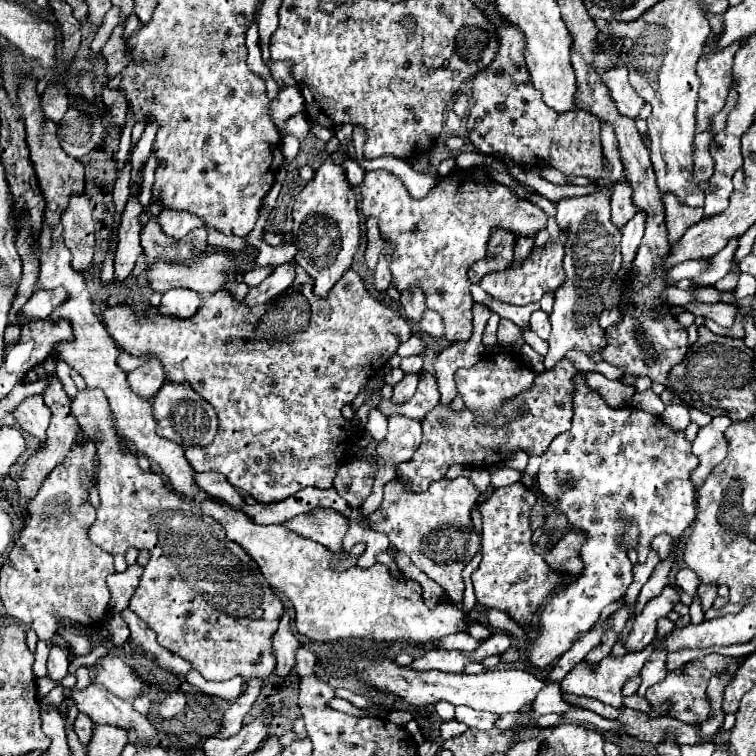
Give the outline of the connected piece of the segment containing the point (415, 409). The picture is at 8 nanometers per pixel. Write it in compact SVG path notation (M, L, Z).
M422 371L420 373L420 383L418 383L418 389L416 393L412 395L410 401L406 401L404 405L392 405L390 399L386 401L380 401L378 403L378 409L390 417L394 413L402 413L406 417L414 417L414 419L420 419L424 417L430 409L434 409L440 401L440 393L438 393L438 385L436 385L436 377L428 371Z

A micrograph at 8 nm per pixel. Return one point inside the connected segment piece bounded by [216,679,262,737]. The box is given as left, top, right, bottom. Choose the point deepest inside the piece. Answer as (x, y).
(241, 707)

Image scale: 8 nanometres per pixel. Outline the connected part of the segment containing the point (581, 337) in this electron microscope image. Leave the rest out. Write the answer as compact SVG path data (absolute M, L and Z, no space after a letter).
M602 187L586 197L566 197L558 201L556 223L560 229L568 225L570 237L564 257L566 281L554 293L554 311L550 315L552 333L548 337L550 349L544 355L546 369L552 369L558 361L562 361L570 349L594 355L606 345L606 335L598 325L598 315L604 311L600 305L600 293L604 293L604 281L608 281L622 263L620 231L610 221L610 193L610 189Z

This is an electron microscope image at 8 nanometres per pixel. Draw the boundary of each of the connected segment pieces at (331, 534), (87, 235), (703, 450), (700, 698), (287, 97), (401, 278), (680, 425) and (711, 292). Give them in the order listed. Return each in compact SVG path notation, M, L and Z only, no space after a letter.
M314 509L312 513L296 515L284 525L330 551L338 551L342 547L342 537L348 531L348 519L334 509Z
M70 195L68 207L62 213L62 225L64 225L64 243L72 253L72 269L74 271L86 271L94 257L94 233L96 225L92 219L92 207L88 205L86 195Z
M714 417L710 425L698 431L698 437L692 443L692 453L698 457L698 465L690 475L694 491L700 489L710 471L726 457L724 429L728 429L730 423L732 421L728 417Z
M716 653L704 655L702 659L696 659L696 661L686 663L684 667L680 667L676 671L670 671L664 681L652 685L646 691L646 699L652 701L652 705L660 705L664 701L670 701L672 703L672 709L668 713L670 717L680 719L684 723L700 723L708 715L708 699L706 699L706 687L708 685L706 685L706 681L716 673L734 671L736 667L738 667L738 663L732 657L724 657L724 655L716 655Z
M288 87L286 91L280 91L276 95L276 99L270 101L270 109L268 109L268 115L272 119L272 123L278 127L278 131L284 135L284 127L286 127L286 121L292 117L292 115L298 115L304 111L304 99L302 99L302 93L298 87Z
M454 169L444 181L438 181L438 185L424 197L422 201L416 201L410 197L406 187L398 177L386 171L368 171L358 185L360 191L360 209L364 215L376 215L380 233L396 243L396 249L392 253L392 263L390 271L394 275L394 283L398 291L404 291L410 281L420 281L424 295L426 295L426 305L428 309L440 313L444 321L444 339L450 343L456 341L468 341L472 335L472 295L468 291L470 281L468 281L468 267L476 261L480 261L486 255L486 245L490 239L492 229L498 225L506 231L512 231L514 235L536 235L544 225L546 225L546 213L530 203L522 201L516 197L508 187L496 183L494 179L488 177L488 173L482 173L478 169L462 171Z
M681 403L666 406L661 418L668 427L675 431L684 431L690 424L688 408Z
M714 287L694 291L694 301L698 301L698 303L718 303L718 299L720 299L720 291L716 291Z

